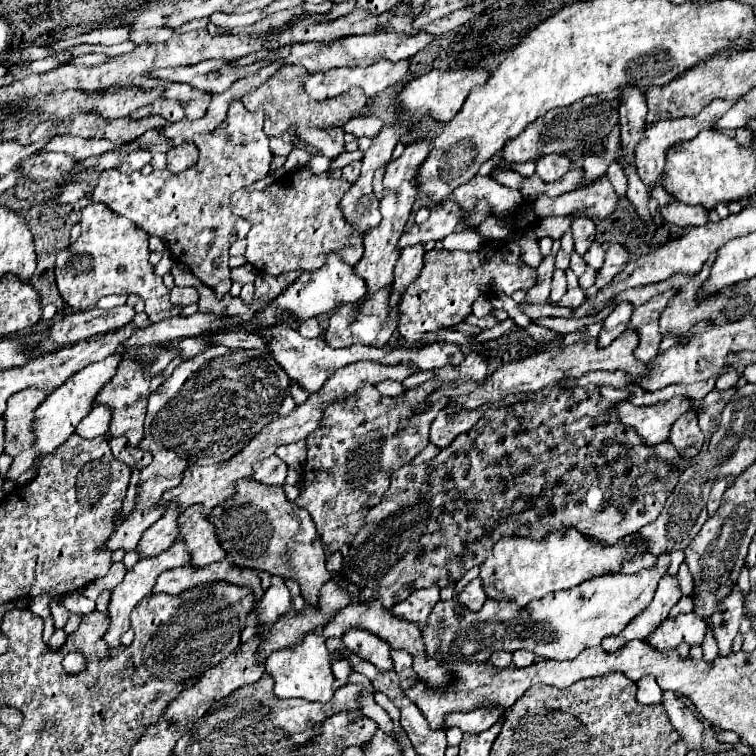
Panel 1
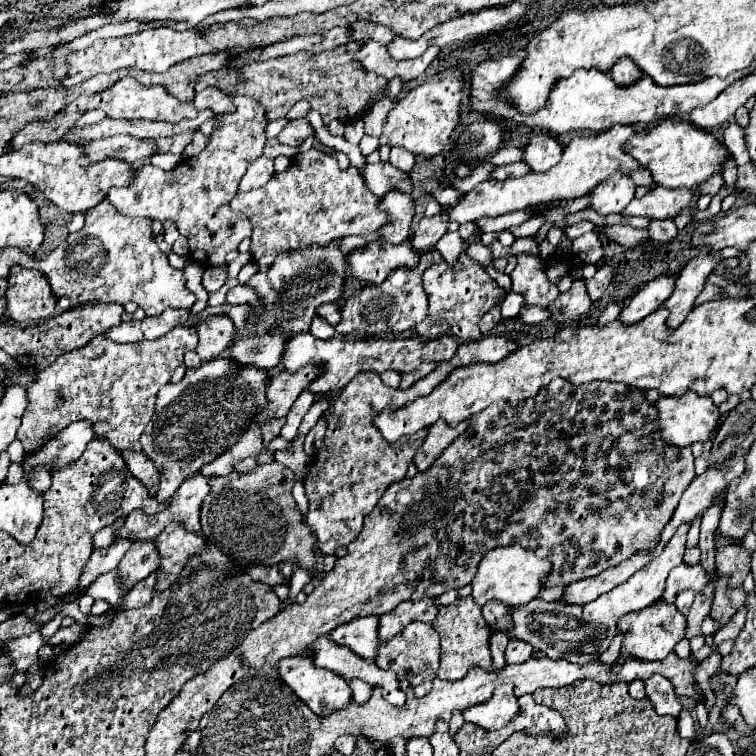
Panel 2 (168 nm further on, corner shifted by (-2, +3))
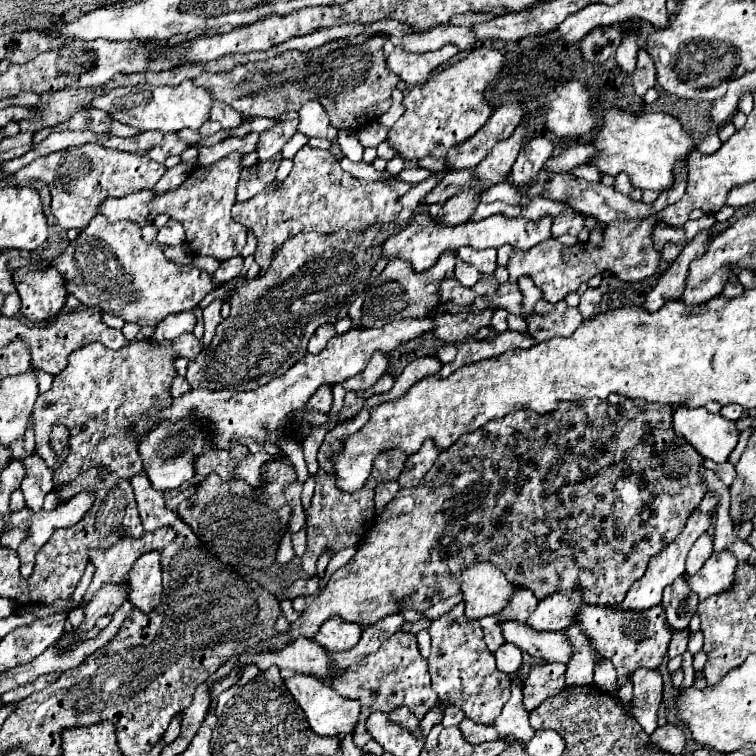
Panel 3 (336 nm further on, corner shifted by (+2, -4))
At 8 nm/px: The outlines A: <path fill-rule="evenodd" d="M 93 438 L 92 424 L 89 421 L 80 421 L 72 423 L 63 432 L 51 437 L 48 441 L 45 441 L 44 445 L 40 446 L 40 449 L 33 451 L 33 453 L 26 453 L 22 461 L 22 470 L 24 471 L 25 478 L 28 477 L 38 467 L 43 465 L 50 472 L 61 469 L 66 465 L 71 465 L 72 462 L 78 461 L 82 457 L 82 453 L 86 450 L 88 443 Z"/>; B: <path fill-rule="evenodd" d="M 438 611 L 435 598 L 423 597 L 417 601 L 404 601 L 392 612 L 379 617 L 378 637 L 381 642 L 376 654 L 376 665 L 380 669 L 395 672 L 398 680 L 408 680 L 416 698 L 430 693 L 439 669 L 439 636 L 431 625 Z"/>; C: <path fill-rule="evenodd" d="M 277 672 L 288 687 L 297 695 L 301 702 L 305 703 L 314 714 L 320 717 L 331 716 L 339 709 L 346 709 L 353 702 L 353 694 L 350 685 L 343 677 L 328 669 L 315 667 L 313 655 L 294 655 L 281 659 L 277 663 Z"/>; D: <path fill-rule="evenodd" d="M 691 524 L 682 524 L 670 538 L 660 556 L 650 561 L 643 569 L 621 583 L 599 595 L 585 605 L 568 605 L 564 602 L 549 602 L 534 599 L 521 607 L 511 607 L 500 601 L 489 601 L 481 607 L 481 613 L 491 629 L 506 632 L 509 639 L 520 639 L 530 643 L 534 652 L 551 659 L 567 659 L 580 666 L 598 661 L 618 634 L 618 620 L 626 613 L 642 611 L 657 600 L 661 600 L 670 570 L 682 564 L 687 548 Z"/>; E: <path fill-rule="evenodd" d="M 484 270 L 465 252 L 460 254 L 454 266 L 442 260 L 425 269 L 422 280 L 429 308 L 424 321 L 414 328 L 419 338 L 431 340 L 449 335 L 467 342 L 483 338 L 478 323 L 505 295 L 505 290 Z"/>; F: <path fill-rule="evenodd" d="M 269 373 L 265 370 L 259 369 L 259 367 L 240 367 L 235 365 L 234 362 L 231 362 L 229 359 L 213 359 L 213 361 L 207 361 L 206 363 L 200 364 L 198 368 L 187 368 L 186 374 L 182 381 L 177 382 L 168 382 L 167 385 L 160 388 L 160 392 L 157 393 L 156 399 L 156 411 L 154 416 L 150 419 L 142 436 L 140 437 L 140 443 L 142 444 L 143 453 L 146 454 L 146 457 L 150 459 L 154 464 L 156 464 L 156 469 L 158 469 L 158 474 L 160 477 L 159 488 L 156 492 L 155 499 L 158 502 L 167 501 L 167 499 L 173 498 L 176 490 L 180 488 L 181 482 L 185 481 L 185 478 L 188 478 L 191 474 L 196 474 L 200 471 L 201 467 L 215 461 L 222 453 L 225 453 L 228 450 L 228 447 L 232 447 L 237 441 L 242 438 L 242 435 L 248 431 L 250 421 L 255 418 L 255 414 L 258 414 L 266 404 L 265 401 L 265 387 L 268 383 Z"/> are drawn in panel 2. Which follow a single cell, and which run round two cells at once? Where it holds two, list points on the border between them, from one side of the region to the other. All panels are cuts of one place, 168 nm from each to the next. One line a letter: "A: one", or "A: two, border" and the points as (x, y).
A: one
B: two, border (430, 623), (413, 620), (408, 622), (393, 636), (381, 642)
C: one
D: two, border (511, 607), (513, 627), (506, 632)
E: one
F: one

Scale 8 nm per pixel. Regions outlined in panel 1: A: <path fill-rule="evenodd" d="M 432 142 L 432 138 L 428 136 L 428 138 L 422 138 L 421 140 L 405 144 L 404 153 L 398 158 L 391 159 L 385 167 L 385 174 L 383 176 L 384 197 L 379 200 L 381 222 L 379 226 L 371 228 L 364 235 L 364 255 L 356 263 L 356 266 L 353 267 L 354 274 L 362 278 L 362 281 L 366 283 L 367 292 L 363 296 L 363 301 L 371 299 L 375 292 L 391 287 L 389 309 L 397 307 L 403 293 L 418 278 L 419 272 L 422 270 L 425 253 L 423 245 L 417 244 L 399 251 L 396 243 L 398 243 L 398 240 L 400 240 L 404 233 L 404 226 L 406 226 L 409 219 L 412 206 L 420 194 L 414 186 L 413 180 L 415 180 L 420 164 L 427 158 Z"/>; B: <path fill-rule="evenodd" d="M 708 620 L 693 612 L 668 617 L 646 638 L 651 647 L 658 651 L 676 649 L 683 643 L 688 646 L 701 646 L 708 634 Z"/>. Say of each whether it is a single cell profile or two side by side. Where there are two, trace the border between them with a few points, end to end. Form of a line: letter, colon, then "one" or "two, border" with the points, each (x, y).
A: two, border (400, 251), (392, 270), (391, 286)
B: one

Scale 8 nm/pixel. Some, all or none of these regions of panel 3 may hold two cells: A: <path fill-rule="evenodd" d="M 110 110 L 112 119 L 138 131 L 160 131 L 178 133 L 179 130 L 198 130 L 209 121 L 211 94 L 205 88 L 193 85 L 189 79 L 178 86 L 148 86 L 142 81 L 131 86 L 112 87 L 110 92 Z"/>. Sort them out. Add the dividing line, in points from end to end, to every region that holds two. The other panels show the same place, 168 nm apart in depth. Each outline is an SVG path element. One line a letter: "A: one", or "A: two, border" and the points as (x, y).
A: one

